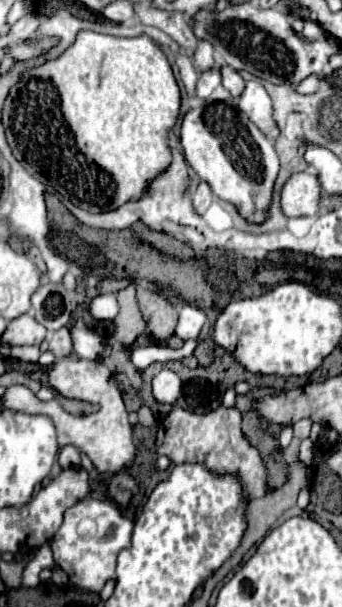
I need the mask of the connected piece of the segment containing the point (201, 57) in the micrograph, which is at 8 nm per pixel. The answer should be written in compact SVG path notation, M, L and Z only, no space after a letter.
M199 41L197 49L195 49L195 67L199 71L211 69L215 65L213 61L213 45L209 41Z

